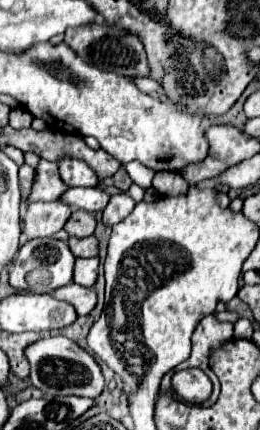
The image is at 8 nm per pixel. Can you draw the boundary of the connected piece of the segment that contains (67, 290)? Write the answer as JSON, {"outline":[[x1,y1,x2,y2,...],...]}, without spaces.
{"outline":[[67,284,67,286,59,288,59,290,55,290,55,298,73,304,79,316,89,314,95,308,95,304,97,304,95,290,79,286,79,284]]}

